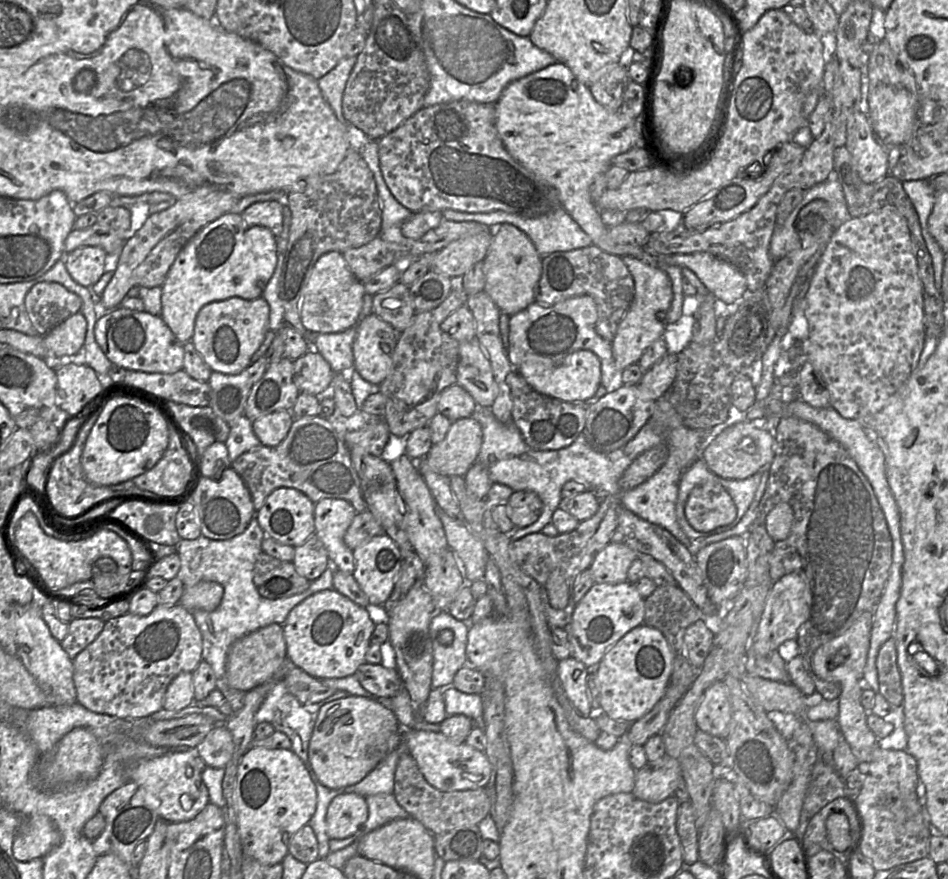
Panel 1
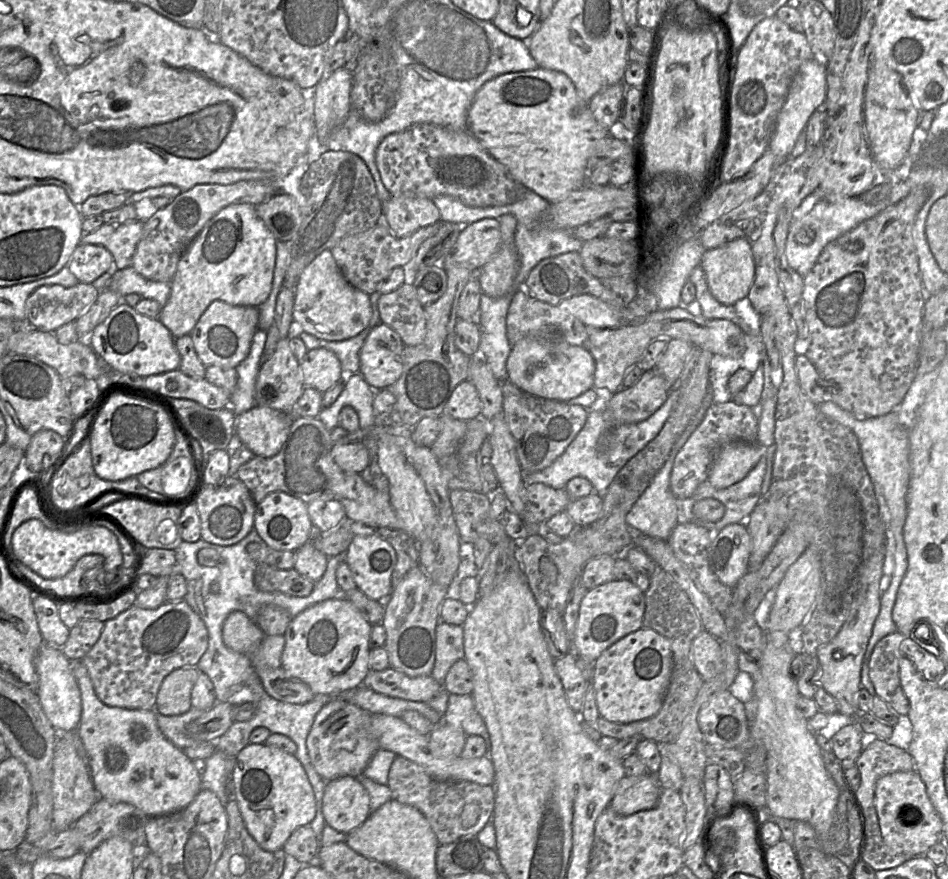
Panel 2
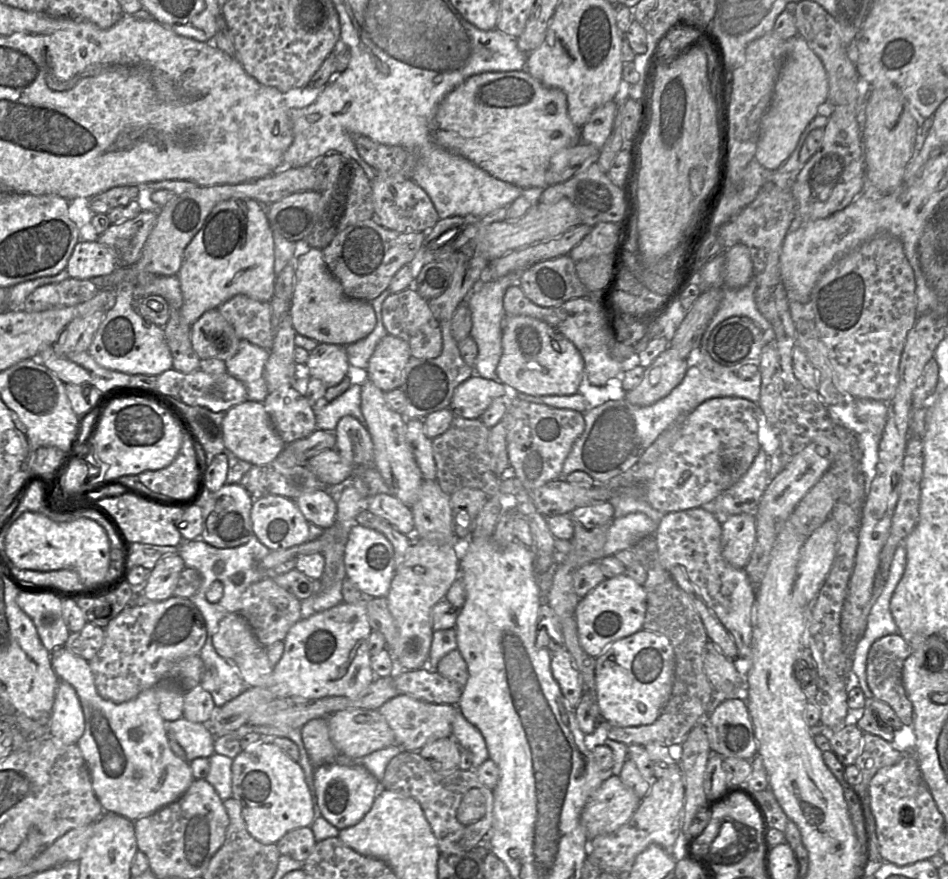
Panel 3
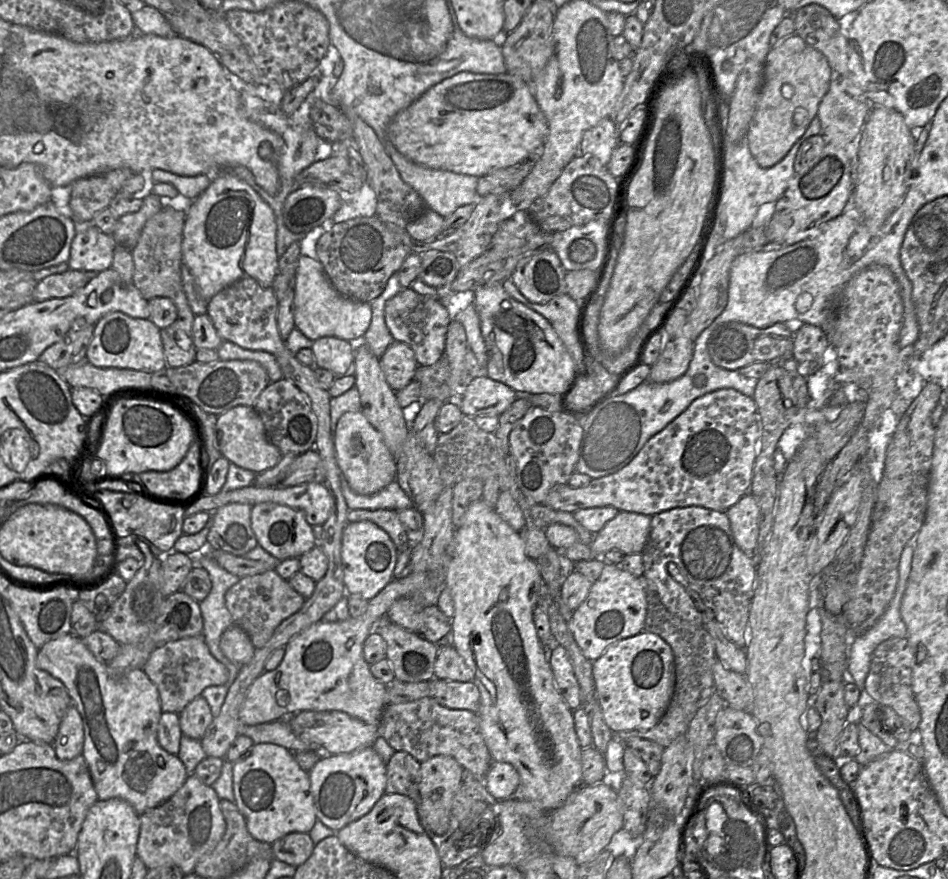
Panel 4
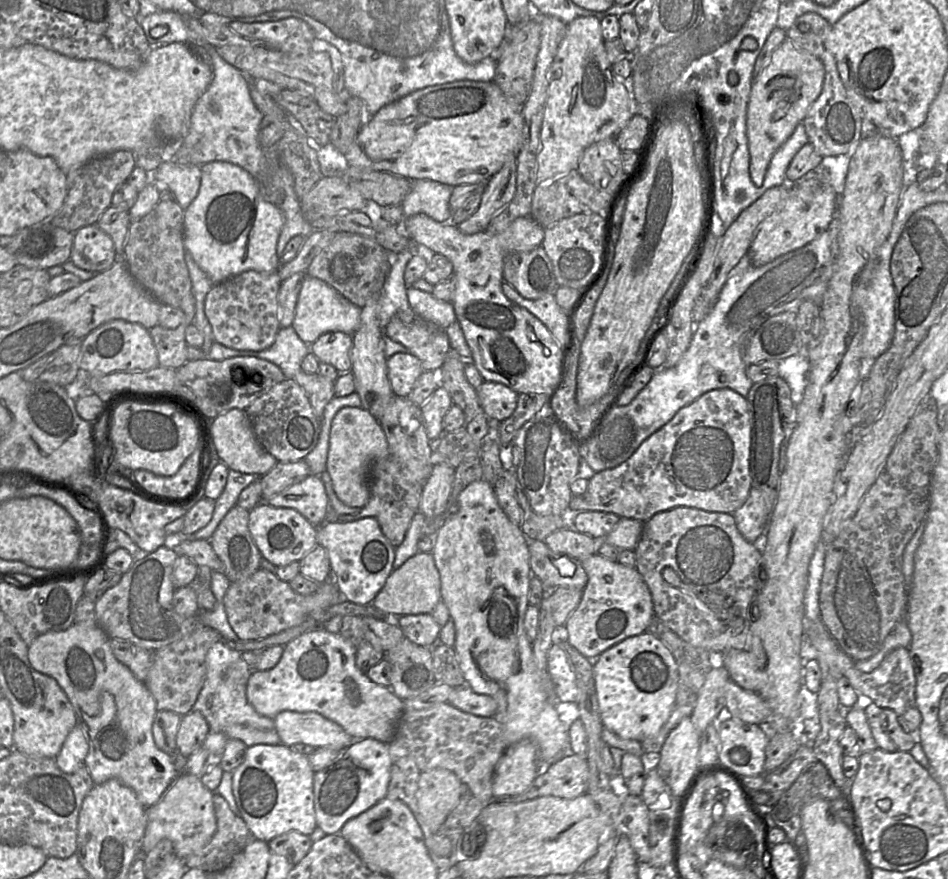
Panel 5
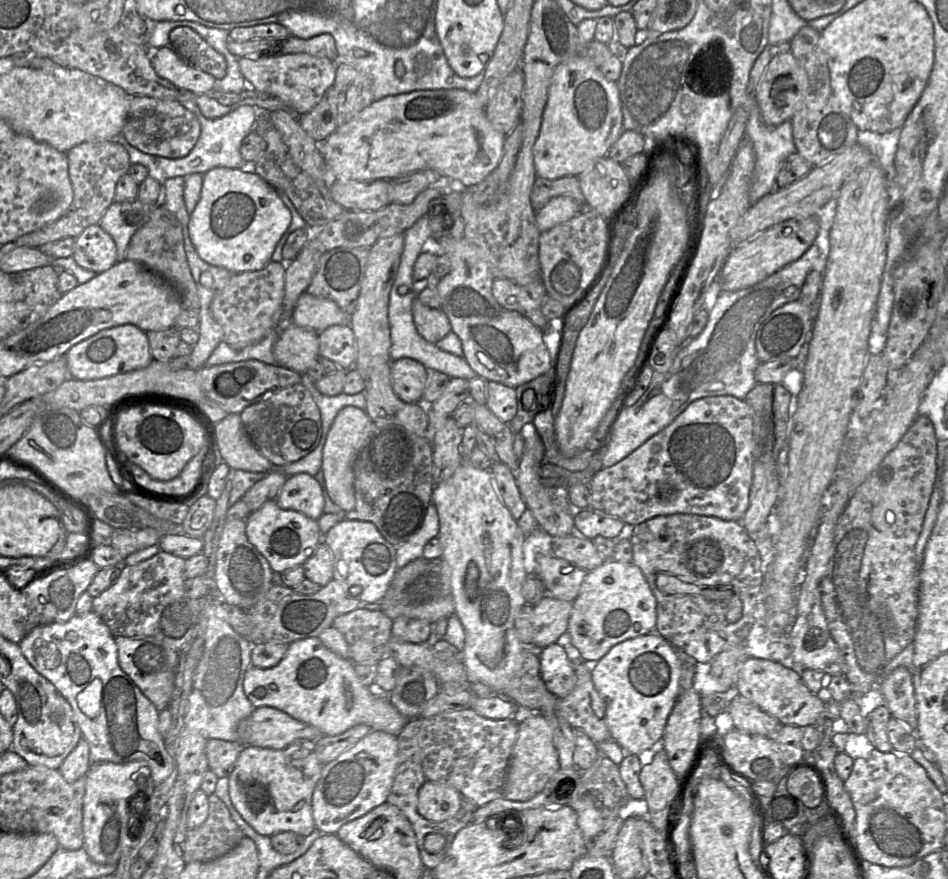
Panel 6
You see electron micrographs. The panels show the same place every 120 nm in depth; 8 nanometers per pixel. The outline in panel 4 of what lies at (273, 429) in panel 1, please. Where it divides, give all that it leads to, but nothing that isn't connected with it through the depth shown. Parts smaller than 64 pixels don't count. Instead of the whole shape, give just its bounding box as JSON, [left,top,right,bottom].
[216,405,281,474]

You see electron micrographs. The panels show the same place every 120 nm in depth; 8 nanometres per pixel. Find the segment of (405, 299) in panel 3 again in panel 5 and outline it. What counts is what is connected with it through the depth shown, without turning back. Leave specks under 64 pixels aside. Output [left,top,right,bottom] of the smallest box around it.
[386,309,451,372]

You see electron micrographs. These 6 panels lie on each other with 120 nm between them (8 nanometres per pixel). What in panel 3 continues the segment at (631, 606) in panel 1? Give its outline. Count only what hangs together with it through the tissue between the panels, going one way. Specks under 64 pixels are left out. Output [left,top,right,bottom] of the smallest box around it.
[574,573,646,658]

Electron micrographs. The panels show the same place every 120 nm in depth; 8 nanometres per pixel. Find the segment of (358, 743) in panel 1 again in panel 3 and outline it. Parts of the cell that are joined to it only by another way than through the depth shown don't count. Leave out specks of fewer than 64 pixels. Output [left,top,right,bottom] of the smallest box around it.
[301,717,340,766]

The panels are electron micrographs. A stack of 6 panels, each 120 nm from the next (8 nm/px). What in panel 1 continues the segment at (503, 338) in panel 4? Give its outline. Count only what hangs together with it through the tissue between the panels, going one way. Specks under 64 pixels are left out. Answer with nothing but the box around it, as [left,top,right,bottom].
[515,350,601,402]

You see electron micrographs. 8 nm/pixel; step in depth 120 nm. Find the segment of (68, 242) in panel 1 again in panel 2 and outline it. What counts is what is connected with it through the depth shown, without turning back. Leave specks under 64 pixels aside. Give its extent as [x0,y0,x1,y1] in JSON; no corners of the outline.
[81,220,144,270]

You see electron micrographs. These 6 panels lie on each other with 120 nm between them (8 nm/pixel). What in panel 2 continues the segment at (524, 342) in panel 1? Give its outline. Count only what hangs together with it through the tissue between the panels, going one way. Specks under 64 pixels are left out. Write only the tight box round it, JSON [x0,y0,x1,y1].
[507,286,745,393]

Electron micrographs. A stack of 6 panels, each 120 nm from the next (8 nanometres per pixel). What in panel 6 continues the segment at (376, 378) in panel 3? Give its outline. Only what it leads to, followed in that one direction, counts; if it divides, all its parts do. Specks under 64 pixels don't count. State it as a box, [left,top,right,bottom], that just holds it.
[391,358,429,402]

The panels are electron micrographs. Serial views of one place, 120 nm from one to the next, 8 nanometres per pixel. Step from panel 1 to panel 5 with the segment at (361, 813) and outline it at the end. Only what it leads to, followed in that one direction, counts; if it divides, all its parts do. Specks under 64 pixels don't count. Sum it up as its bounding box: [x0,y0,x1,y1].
[314,738,392,835]

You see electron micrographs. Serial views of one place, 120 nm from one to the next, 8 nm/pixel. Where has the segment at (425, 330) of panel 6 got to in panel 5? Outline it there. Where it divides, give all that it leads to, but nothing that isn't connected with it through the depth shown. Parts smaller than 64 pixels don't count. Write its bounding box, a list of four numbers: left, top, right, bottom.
[407,286,457,329]

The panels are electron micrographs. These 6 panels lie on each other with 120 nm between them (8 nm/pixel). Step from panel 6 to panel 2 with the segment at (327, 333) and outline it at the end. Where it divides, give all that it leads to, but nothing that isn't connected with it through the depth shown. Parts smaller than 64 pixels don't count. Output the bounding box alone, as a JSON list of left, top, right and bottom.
[300,347,343,393]

